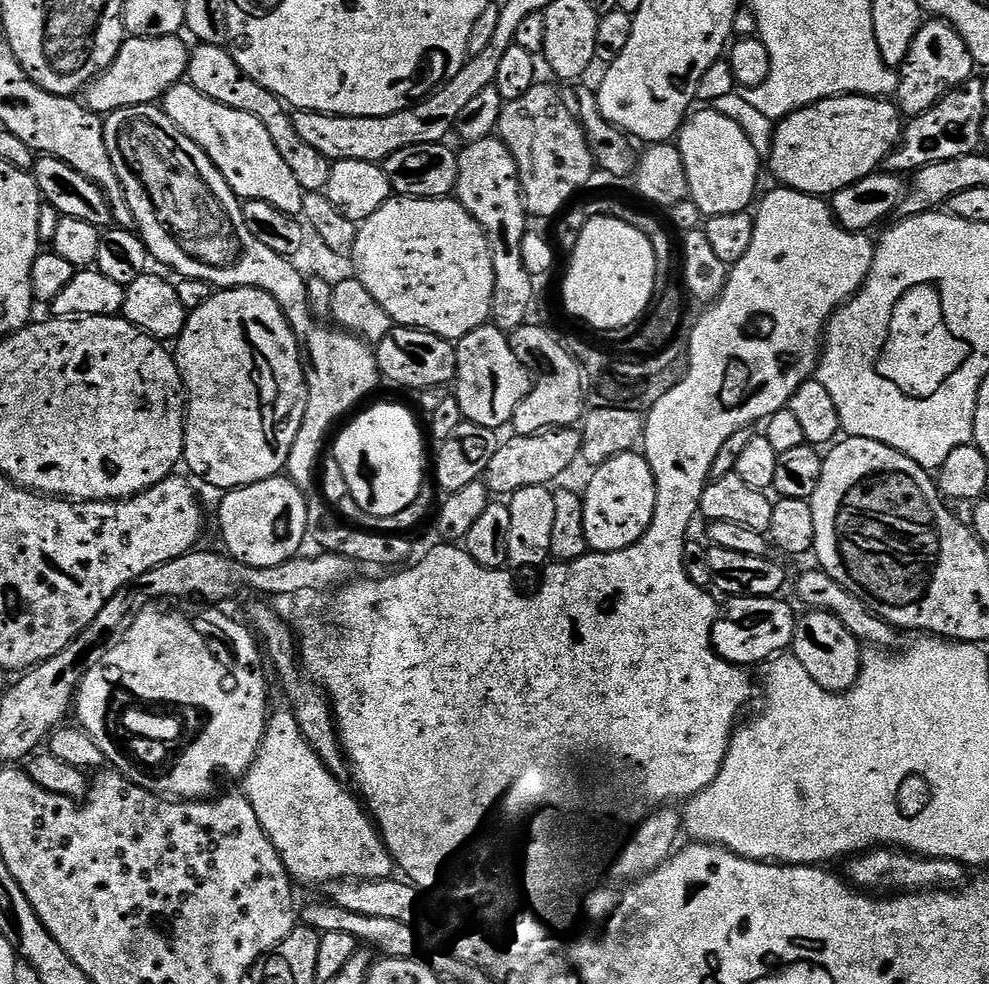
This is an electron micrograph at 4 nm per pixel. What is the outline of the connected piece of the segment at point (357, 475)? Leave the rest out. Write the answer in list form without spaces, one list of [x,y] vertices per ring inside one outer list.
[[[376,404],[361,416],[355,416],[347,421],[349,424],[336,436],[336,445],[330,448],[331,455],[335,456],[346,478],[351,503],[356,503],[364,511],[365,517],[386,518],[390,514],[398,514],[398,510],[406,510],[406,506],[418,498],[420,489],[425,487],[424,436],[411,410],[400,404]]]

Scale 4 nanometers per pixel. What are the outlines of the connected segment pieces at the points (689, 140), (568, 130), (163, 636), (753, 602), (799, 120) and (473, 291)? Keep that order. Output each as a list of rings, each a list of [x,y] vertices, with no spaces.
[[[712,106],[701,108],[704,108],[701,112],[693,111],[685,119],[678,133],[678,147],[686,166],[689,197],[704,218],[747,212],[758,196],[756,183],[762,173],[762,156],[760,160],[755,142],[734,117],[715,112]]]
[[[544,82],[536,83],[533,88],[526,90],[526,94],[522,94],[522,98],[514,98],[513,100],[507,101],[500,109],[500,120],[496,123],[496,132],[498,133],[498,139],[508,147],[510,154],[514,154],[514,162],[518,166],[520,171],[520,188],[524,191],[524,207],[528,210],[529,217],[536,218],[536,216],[541,216],[542,219],[548,220],[551,216],[556,216],[564,207],[567,209],[569,207],[568,199],[591,178],[592,172],[594,173],[594,161],[592,158],[592,151],[588,145],[588,139],[584,133],[584,127],[581,126],[580,121],[576,119],[575,112],[572,111],[571,107],[560,97],[560,92],[555,88],[557,85],[555,83],[544,84]]]
[[[160,606],[141,608],[132,617],[123,635],[105,651],[102,662],[89,664],[74,699],[75,723],[86,734],[90,734],[90,738],[94,738],[99,748],[104,746],[104,700],[108,700],[108,688],[112,688],[112,684],[123,682],[128,684],[128,688],[136,688],[136,692],[140,692],[140,699],[144,696],[164,696],[164,700],[188,700],[204,704],[204,708],[212,712],[212,728],[204,732],[204,741],[196,744],[196,748],[192,748],[192,752],[180,760],[180,768],[172,772],[168,796],[177,801],[211,797],[212,787],[216,784],[215,776],[219,772],[236,778],[243,777],[256,757],[270,715],[268,684],[264,681],[264,668],[260,665],[262,652],[257,637],[243,623],[240,625],[226,613],[220,612],[224,610],[219,607],[197,608],[200,609],[196,616],[188,612],[163,612]]]
[[[733,596],[727,601],[728,609],[723,609],[722,614],[717,615],[716,625],[712,631],[712,647],[722,659],[728,660],[737,666],[749,666],[748,664],[763,665],[765,662],[787,653],[792,647],[794,630],[796,629],[797,613],[792,613],[792,608],[786,601],[776,596]]]
[[[831,96],[825,100],[817,100],[809,103],[807,106],[800,106],[797,112],[789,111],[784,119],[775,125],[776,133],[772,136],[772,157],[767,157],[766,164],[775,179],[779,181],[785,188],[793,188],[799,192],[805,192],[811,196],[819,196],[821,198],[830,198],[838,190],[842,190],[846,186],[850,186],[854,182],[858,182],[862,178],[872,175],[883,165],[892,151],[895,150],[897,144],[900,143],[902,135],[902,113],[891,99],[881,98],[878,96]]]
[[[413,196],[389,198],[381,208],[374,210],[374,214],[370,214],[370,218],[366,218],[359,225],[358,238],[354,242],[350,263],[356,267],[355,279],[360,280],[362,286],[366,286],[366,290],[370,290],[370,294],[374,294],[374,298],[378,298],[378,302],[386,310],[386,314],[390,314],[390,318],[397,325],[406,328],[422,328],[426,332],[441,336],[444,340],[459,342],[466,334],[470,334],[476,328],[483,328],[489,323],[492,314],[492,295],[494,294],[494,266],[490,258],[490,246],[480,223],[455,198],[443,200],[419,200]]]

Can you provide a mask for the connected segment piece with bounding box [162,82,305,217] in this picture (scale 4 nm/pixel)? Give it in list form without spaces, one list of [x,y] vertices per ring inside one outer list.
[[[187,82],[176,84],[162,97],[162,107],[174,126],[195,142],[201,150],[214,162],[217,170],[224,175],[226,182],[241,201],[261,200],[270,202],[278,210],[299,217],[304,201],[304,188],[294,178],[290,166],[282,154],[278,154],[278,146],[274,146],[274,138],[266,131],[266,126],[258,122],[250,114],[242,110],[234,110],[230,106],[222,106],[206,94],[198,94],[194,86]]]

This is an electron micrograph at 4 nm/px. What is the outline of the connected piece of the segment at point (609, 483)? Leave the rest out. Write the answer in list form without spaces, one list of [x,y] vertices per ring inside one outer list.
[[[636,450],[610,458],[593,472],[588,489],[582,492],[588,547],[594,552],[626,550],[652,525],[658,477],[650,470],[648,459]]]

